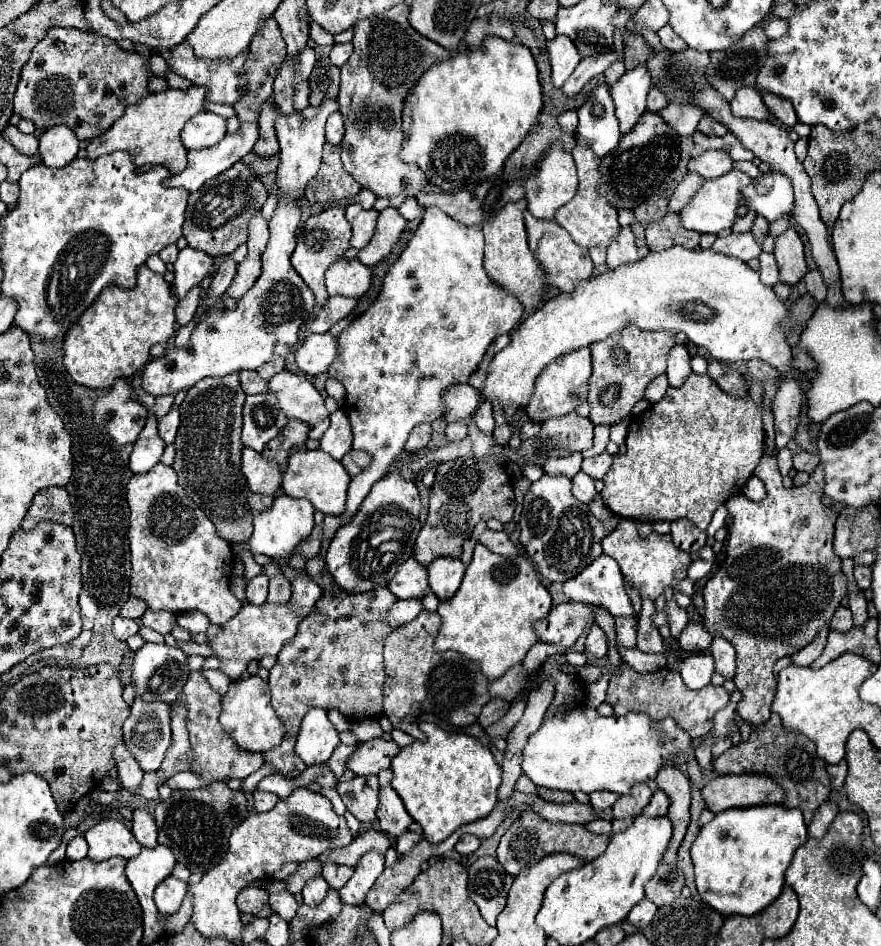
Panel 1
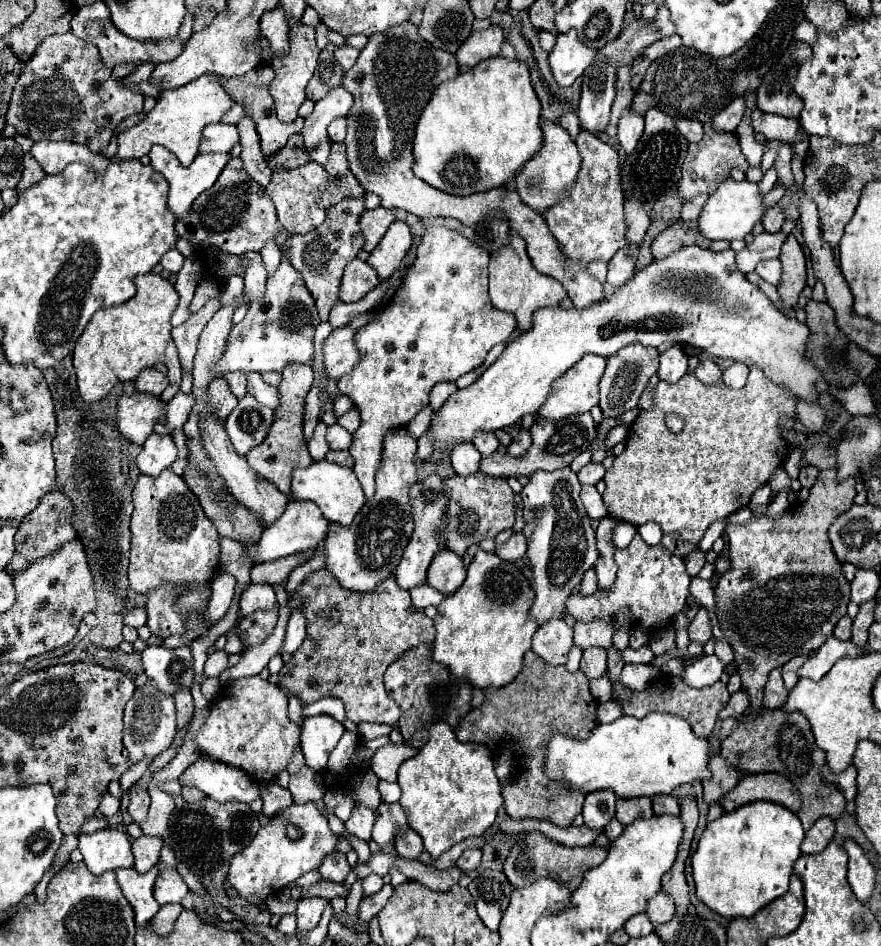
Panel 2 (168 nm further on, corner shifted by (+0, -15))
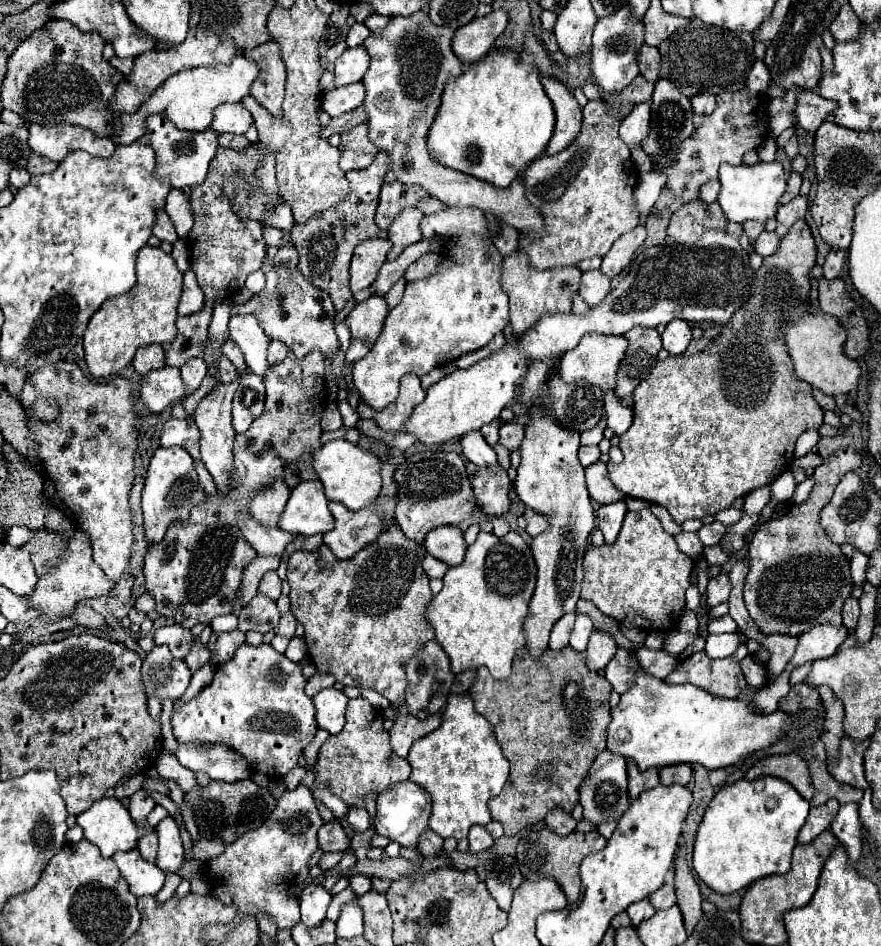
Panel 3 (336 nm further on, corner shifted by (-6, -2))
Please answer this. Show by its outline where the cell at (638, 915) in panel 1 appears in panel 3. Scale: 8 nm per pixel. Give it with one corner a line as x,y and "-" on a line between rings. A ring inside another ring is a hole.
642,899
642,901
634,903
634,905
630,905
630,907
626,909
626,913
628,913
630,921
632,921
632,927
638,927
644,919
648,919
650,915
654,915
656,909
650,905
648,899

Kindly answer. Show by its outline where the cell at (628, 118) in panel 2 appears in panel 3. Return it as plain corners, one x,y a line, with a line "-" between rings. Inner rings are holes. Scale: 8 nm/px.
650,103
634,105
632,113
620,125
620,139
632,147
640,145
650,135

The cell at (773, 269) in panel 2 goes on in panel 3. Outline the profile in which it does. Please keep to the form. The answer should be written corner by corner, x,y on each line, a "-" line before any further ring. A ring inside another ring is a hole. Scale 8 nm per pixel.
762,231
762,233
758,235
758,239
754,241
754,251
756,251
758,255
762,255
762,257
772,255
772,253
776,251
776,247
778,247
778,241
780,241
780,237
778,237
776,233

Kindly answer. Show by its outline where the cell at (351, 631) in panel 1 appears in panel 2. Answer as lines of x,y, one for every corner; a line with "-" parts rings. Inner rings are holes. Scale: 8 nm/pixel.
320,570
312,572
304,580
296,596
304,596
302,606
308,628
302,646
292,654
292,660
286,662
284,668
280,670
278,688
286,696
296,696
302,706
312,704
326,696
340,698
346,706
348,720
352,720
354,724
372,722
372,724
394,726
400,718
400,708
396,708
394,700
388,698
382,676
388,664
392,664
398,656
402,656
402,652
422,642
434,642
434,622
424,612
416,612
412,608
410,594
400,590
392,576
384,580
384,584
380,584
380,588
376,588
374,594
356,596
354,592
344,592
344,588
340,588
338,580
328,570

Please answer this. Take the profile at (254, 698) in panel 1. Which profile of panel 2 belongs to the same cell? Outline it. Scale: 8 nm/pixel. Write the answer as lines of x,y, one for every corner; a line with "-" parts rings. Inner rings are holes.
260,676
240,678
218,692
210,706
210,716
194,740
204,754
216,756
220,762
248,772
256,782
270,782
286,770
298,744
298,728
288,720
286,708
288,698
276,684
270,684

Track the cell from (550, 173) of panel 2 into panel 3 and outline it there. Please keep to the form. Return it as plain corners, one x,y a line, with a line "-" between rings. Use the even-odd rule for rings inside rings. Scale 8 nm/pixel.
546,75
542,77
542,83
550,101
554,103
554,113
556,113
554,135
546,149
546,155
554,155
562,151
562,147
568,147
568,143
574,141
574,137
578,135
582,127
582,109
578,101
574,99
572,91
558,79

